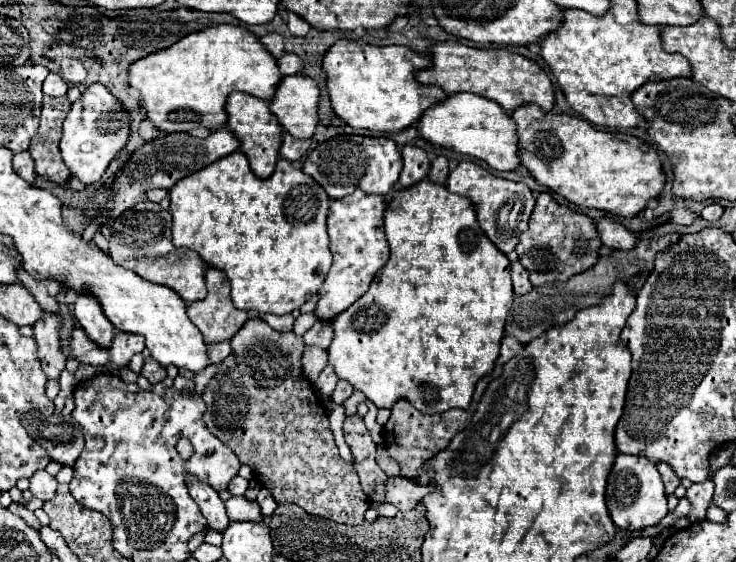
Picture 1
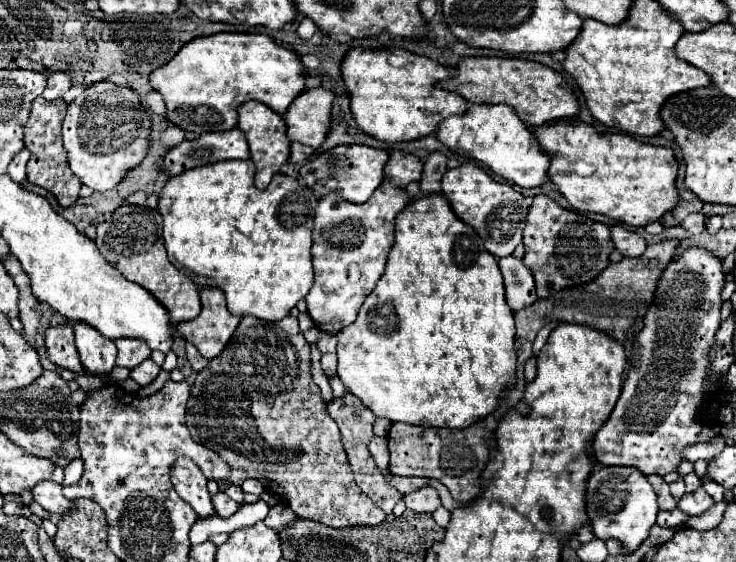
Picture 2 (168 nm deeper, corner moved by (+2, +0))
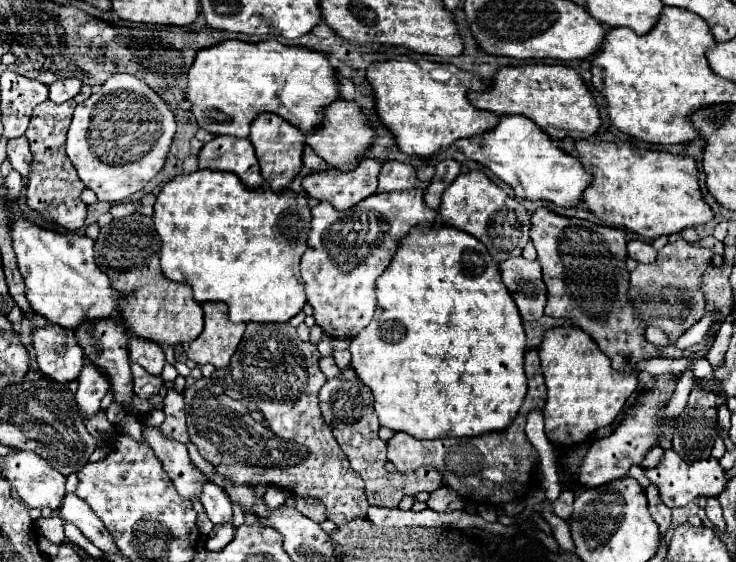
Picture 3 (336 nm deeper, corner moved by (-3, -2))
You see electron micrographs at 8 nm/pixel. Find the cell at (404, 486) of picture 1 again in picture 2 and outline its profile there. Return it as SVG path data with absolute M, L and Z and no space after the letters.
M431 486L415 490L415 492L407 494L407 496L403 496L403 500L405 500L407 508L411 508L415 512L421 512L421 514L433 514L441 506L437 490L431 488Z

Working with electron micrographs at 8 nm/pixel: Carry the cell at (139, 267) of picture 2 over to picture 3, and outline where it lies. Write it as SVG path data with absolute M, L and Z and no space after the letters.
M136 212L136 214L124 216L120 220L112 220L110 224L102 226L100 236L96 238L94 252L96 252L96 264L108 274L112 286L120 288L124 294L134 292L134 296L132 296L134 300L128 300L122 306L122 320L130 332L134 332L140 338L152 338L160 346L184 344L184 342L194 340L202 332L204 314L202 314L202 306L196 304L196 300L192 296L192 286L186 286L182 282L172 282L160 270L160 236L154 228L152 216L144 216L144 214Z

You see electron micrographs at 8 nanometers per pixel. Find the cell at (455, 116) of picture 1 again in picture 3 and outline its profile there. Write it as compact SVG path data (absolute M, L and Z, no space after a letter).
M518 114L500 116L492 130L474 138L460 138L456 140L456 146L466 154L466 158L484 164L500 180L510 184L516 198L548 200L566 208L576 206L592 178L576 158L564 154L532 120Z

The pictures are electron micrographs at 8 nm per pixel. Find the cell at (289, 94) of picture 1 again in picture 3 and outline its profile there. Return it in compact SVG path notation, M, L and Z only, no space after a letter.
M334 100L330 106L322 108L322 122L306 134L306 146L310 146L320 158L336 168L354 168L362 158L362 152L374 144L374 132L366 122L366 116L360 112L356 102Z

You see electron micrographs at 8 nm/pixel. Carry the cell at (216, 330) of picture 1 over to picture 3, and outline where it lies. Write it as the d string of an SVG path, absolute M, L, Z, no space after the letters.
M204 302L204 330L202 334L184 344L184 352L196 364L212 364L216 368L228 366L236 346L242 340L246 324L234 324L228 318L224 302Z

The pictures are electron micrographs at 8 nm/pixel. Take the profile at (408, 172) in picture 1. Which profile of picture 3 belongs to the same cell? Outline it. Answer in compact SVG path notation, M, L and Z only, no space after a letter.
M384 162L380 176L378 176L378 192L394 192L394 190L408 190L408 188L426 188L428 182L422 182L416 176L414 166L404 162Z

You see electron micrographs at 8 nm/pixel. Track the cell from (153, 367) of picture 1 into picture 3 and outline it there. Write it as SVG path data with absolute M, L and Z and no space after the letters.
M132 364L132 378L134 378L134 392L140 398L150 398L150 396L158 394L164 386L162 376L148 374L140 364Z

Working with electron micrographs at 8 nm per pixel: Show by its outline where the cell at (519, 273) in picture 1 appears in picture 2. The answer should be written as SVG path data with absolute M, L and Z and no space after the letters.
M515 256L501 258L499 270L505 278L507 304L513 308L513 312L517 312L519 308L525 308L527 304L533 304L537 300L531 270L523 264L523 260L519 260Z

